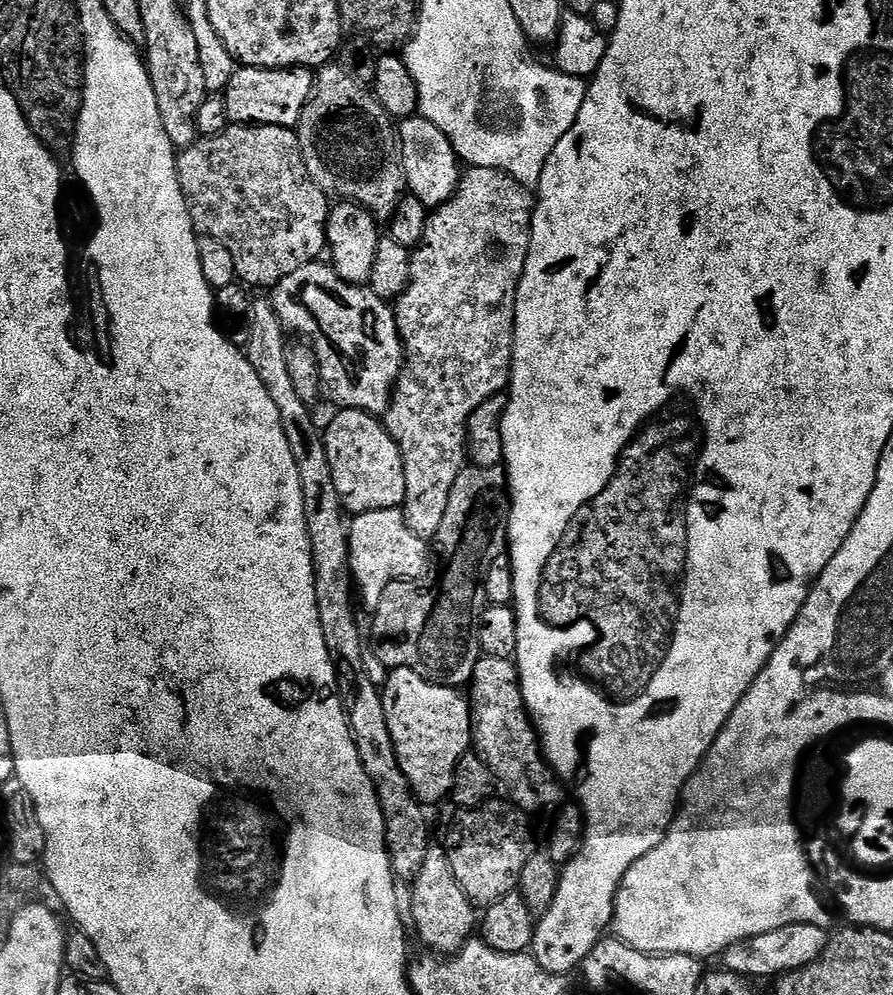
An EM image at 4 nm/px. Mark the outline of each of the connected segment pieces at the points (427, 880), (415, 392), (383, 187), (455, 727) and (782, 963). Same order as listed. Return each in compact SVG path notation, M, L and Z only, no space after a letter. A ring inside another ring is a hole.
M429 847L426 860L418 870L412 888L412 924L425 944L425 949L436 954L455 954L465 942L473 939L478 928L478 912L468 895L458 886L454 870L443 847Z
M469 167L461 175L460 185L456 193L445 204L440 205L429 215L426 222L426 234L422 234L422 242L411 253L410 282L404 293L394 302L396 325L400 331L400 340L404 344L404 369L392 389L392 401L384 411L382 423L384 429L394 438L394 442L402 453L402 466L406 474L406 498L402 511L406 518L406 526L418 534L418 538L431 541L438 534L438 526L442 526L442 514L446 514L446 506L450 502L450 490L454 486L454 478L466 466L466 445L468 442L468 419L486 398L499 396L507 389L512 379L512 339L516 325L516 291L522 278L522 270L526 266L526 258L532 241L532 209L534 196L529 189L524 188L510 174L499 172L493 168Z
M329 62L315 73L314 91L308 105L302 110L298 135L306 170L310 170L310 178L314 178L323 192L344 202L361 204L377 221L387 222L392 219L394 210L400 205L400 199L406 194L397 125L386 114L386 110L382 110L371 91L356 81L338 62Z
M394 668L387 675L388 681L382 684L386 726L390 726L390 738L394 738L394 750L412 793L425 806L447 801L458 762L473 747L469 697L463 691L431 684L414 670Z
M791 924L778 926L778 930L766 930L754 938L734 942L722 954L723 967L736 976L772 976L779 978L789 972L796 972L815 964L822 950L829 942L829 933L818 924Z

